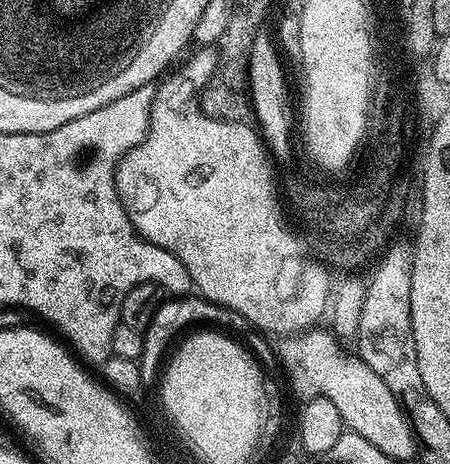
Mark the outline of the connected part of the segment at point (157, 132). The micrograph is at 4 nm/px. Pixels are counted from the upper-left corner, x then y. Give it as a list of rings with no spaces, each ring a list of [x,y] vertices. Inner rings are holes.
[[[203,46],[198,50],[200,52],[193,53],[194,51],[192,51],[182,61],[182,64],[184,64],[180,72],[172,71],[156,87],[155,98],[151,102],[151,124],[147,127],[147,136],[135,148],[129,149],[115,167],[115,188],[119,192],[119,201],[129,218],[129,222],[143,239],[151,244],[161,246],[165,250],[169,250],[169,254],[173,254],[179,259],[181,266],[185,266],[185,270],[189,270],[189,278],[194,291],[202,296],[204,300],[209,300],[212,304],[219,305],[220,308],[228,308],[237,314],[241,314],[248,325],[250,323],[256,324],[257,327],[264,328],[264,333],[300,333],[310,326],[318,325],[320,323],[318,320],[322,316],[324,319],[325,311],[328,309],[326,302],[327,289],[329,287],[329,279],[327,280],[326,272],[328,269],[318,259],[308,255],[306,251],[298,250],[293,246],[290,236],[280,230],[277,223],[273,220],[273,202],[277,199],[277,186],[273,181],[273,168],[267,165],[267,162],[269,163],[269,156],[265,151],[265,144],[261,139],[260,133],[254,127],[251,129],[251,124],[247,122],[235,123],[233,121],[214,120],[206,116],[199,99],[215,72],[217,52],[211,46]]]

